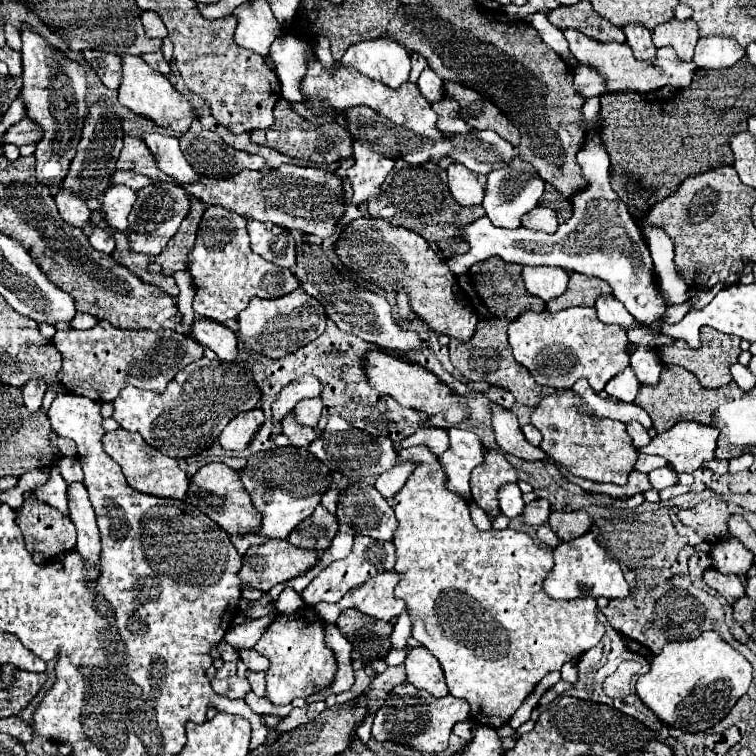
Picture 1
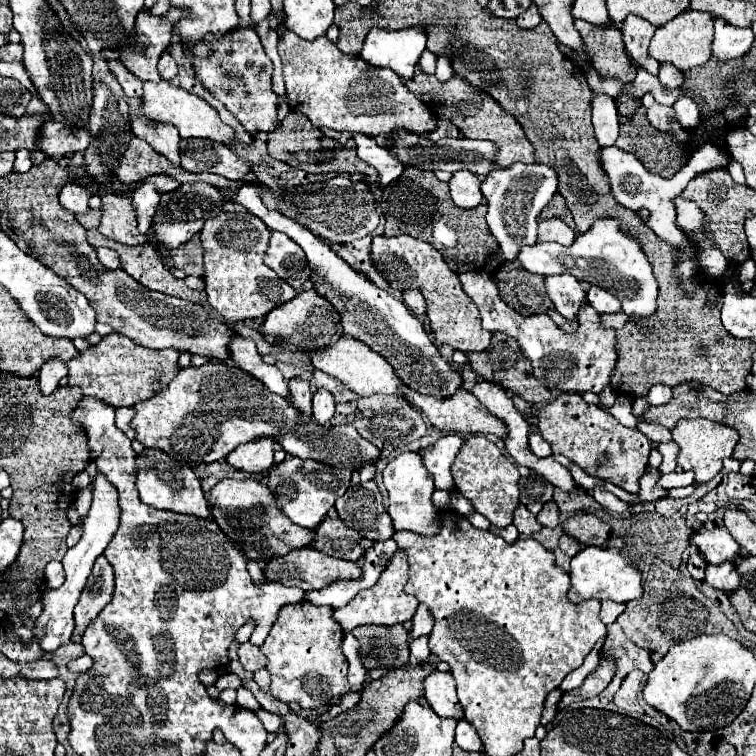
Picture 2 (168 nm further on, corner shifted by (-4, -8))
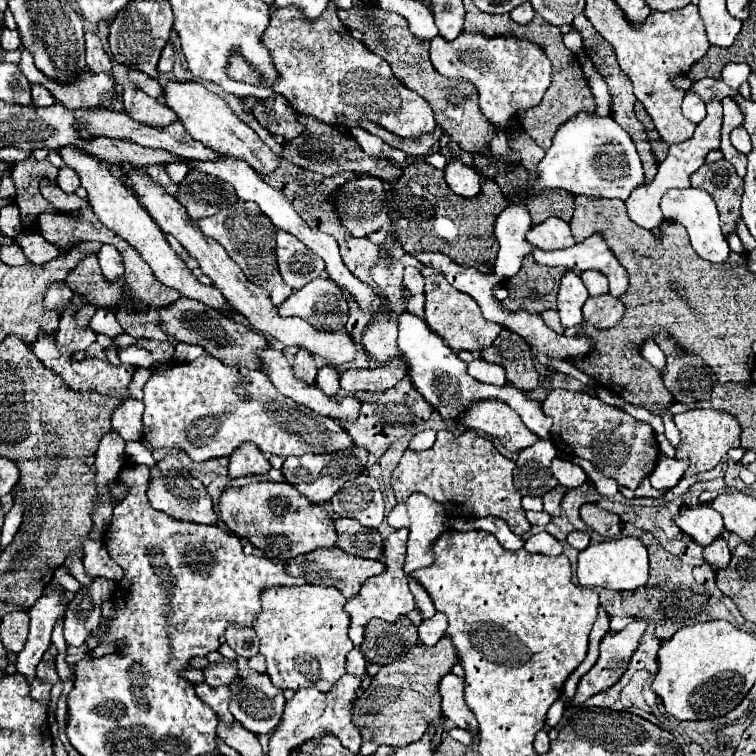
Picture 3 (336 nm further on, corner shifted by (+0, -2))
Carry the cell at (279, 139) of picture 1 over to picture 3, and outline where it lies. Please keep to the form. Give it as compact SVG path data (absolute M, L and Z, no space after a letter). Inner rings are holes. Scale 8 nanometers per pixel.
M301 115L299 123L305 125L305 133L293 141L287 141L287 145L283 147L283 159L291 161L303 169L321 173L325 177L331 177L331 175L343 173L343 171L351 171L357 175L373 175L373 177L379 177L389 183L399 179L399 175L403 173L401 167L393 167L379 157L369 157L365 151L361 151L359 143L355 143L353 137L339 133L335 127L327 127L327 123L319 123L319 119L311 119L307 115Z

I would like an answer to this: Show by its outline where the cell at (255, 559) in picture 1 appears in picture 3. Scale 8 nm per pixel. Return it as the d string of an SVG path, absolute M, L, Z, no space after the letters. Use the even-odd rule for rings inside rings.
M335 547L335 549L317 549L309 555L299 555L295 559L291 559L287 563L287 573L291 573L293 577L305 577L307 583L311 585L333 585L337 587L347 599L355 597L363 583L373 577L373 575L379 575L383 573L385 567L381 561L371 561L371 559L363 559L363 557L355 557L351 553L345 553L343 549Z

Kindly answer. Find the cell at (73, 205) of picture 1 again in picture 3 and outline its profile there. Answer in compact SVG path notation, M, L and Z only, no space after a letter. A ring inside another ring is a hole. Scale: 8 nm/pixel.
M61 167L59 175L57 175L57 185L65 193L75 193L75 189L79 187L79 175L71 167Z

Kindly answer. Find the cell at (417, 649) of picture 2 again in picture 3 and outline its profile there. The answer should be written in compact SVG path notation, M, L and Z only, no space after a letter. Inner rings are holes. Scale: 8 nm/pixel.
M437 613L435 617L425 619L419 625L419 641L423 645L435 645L445 635L445 629L447 629L447 617Z

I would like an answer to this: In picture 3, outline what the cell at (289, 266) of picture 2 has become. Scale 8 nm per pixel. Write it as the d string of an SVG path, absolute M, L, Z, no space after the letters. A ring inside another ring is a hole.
M277 231L277 261L283 281L293 289L305 287L325 271L325 263L297 237L285 231Z

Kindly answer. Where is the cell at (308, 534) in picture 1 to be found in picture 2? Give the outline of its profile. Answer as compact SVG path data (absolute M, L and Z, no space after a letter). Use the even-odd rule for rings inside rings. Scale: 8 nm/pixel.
M325 517L313 533L315 537L311 541L311 547L325 555L345 561L357 561L363 555L359 533L355 529L349 529L339 517Z

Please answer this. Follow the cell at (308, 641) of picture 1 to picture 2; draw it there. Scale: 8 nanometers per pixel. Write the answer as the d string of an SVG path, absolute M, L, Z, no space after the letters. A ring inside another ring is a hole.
M307 601L287 605L261 645L271 673L271 695L283 703L299 703L305 711L329 707L349 693L347 661L341 651L343 629L333 621L329 607L315 607Z

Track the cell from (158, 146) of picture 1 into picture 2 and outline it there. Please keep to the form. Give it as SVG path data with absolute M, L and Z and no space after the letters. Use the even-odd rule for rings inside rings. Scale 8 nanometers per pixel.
M137 115L131 121L131 129L133 129L135 137L147 141L157 153L167 157L167 161L171 161L171 165L181 167L181 159L179 159L181 137L173 125L159 125L159 123L147 121L141 115Z

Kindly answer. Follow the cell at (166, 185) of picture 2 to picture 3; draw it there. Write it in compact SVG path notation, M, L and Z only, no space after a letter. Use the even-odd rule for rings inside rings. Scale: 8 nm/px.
M179 161L179 163L169 163L169 165L167 165L167 173L171 175L171 179L175 179L175 183L183 181L189 171L191 171L189 165L183 163L183 161Z

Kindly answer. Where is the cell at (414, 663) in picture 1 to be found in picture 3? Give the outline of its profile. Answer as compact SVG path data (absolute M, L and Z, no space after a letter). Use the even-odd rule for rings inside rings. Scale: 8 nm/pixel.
M449 673L441 679L439 691L443 697L443 715L451 719L457 727L477 735L477 719L473 711L467 707L467 703L463 701L463 679Z

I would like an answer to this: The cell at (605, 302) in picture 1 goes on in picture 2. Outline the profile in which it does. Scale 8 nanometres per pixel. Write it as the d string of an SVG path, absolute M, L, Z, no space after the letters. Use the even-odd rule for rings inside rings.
M597 285L589 287L587 299L589 299L591 307L597 309L597 313L609 313L609 315L613 315L613 313L621 311L621 303L611 293L607 293L605 289L601 289Z

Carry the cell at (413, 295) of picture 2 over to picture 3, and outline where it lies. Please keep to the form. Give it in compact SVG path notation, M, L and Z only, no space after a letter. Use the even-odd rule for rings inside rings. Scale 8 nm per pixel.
M417 265L405 267L405 287L411 291L411 295L423 293L423 275Z

